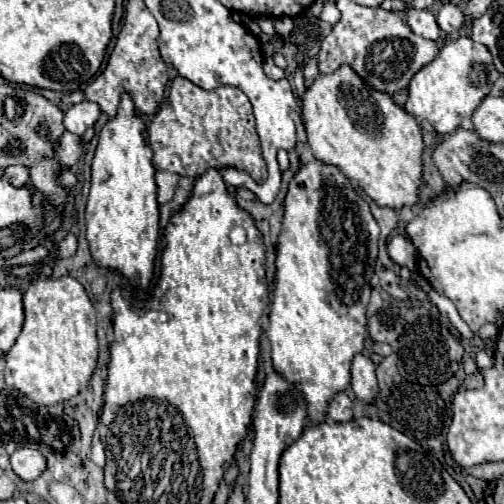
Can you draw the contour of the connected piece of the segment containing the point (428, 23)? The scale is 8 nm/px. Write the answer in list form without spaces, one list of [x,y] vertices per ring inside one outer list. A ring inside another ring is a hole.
[[[408,10],[408,26],[414,34],[426,38],[426,40],[438,40],[440,38],[440,26],[430,10]]]

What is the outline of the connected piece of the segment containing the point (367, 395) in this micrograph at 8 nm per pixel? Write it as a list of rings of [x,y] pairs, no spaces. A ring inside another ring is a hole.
[[[358,354],[352,360],[352,392],[360,402],[372,404],[372,400],[378,398],[378,382],[374,374],[374,364],[370,358]]]

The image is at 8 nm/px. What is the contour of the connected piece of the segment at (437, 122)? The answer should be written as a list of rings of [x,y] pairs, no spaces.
[[[468,36],[446,40],[438,58],[418,70],[410,80],[404,110],[418,120],[428,120],[438,134],[452,134],[464,118],[472,116],[496,80],[498,72],[494,70],[492,56],[484,44],[478,44]]]

